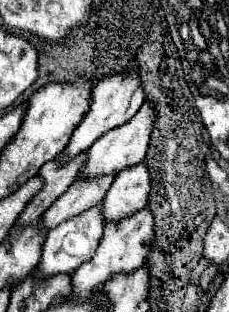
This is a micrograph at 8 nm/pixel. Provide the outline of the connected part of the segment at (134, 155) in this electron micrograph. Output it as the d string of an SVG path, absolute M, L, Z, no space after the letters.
M144 103L140 107L140 111L128 123L102 135L102 139L98 139L98 143L94 143L94 147L90 147L90 151L86 151L86 163L78 171L78 177L80 179L98 179L104 175L118 175L120 171L142 163L146 149L148 149L148 141L150 141L150 131L152 131L152 125L156 119L156 115L152 115L152 113L154 113L152 105Z

